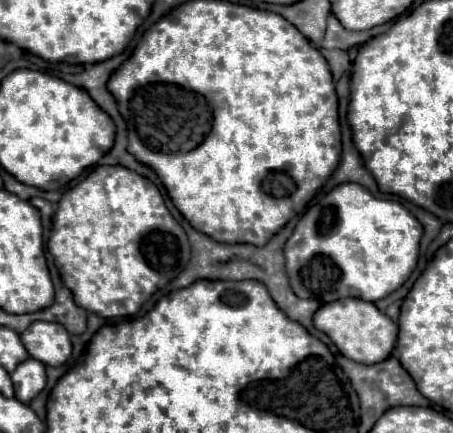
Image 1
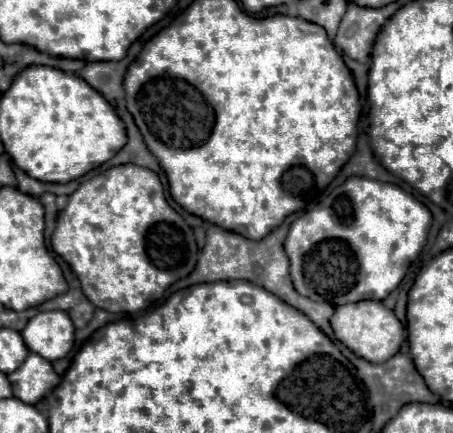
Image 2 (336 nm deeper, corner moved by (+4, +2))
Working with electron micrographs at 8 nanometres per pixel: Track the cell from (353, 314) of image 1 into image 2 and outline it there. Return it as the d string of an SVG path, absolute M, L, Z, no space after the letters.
M358 301L358 303L352 303L352 305L336 307L330 323L332 323L336 339L342 341L358 357L362 357L362 359L366 359L370 363L388 361L392 355L398 353L398 349L400 349L400 345L404 341L402 323L380 301Z

